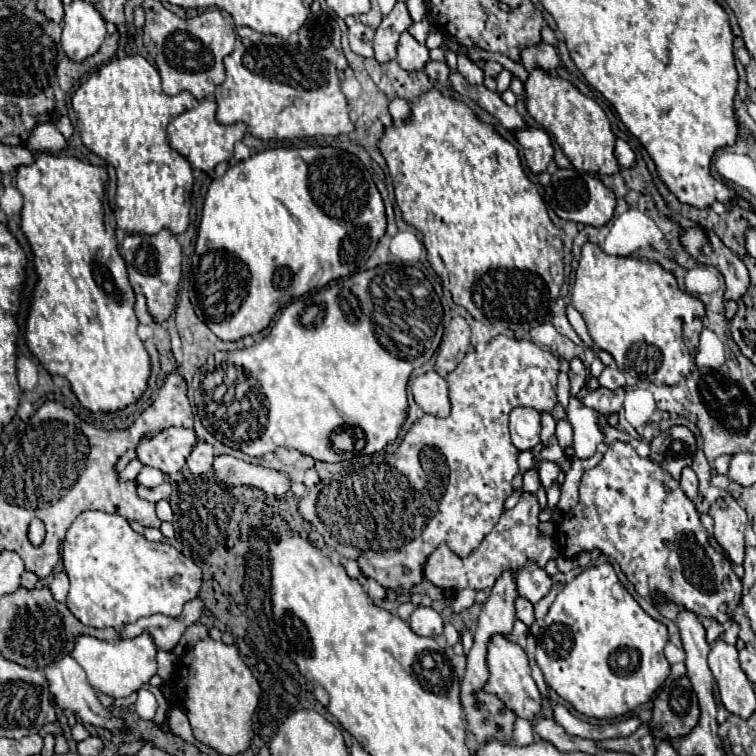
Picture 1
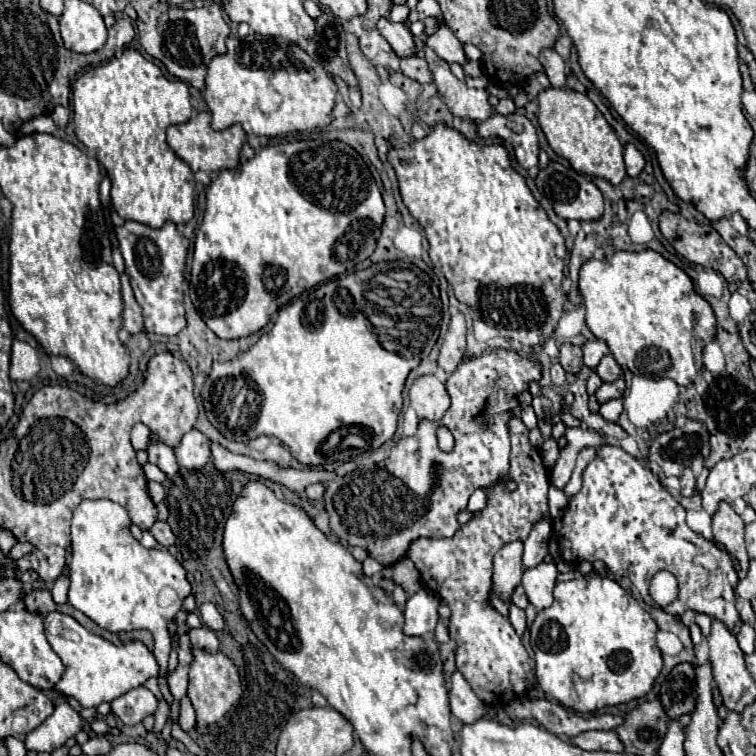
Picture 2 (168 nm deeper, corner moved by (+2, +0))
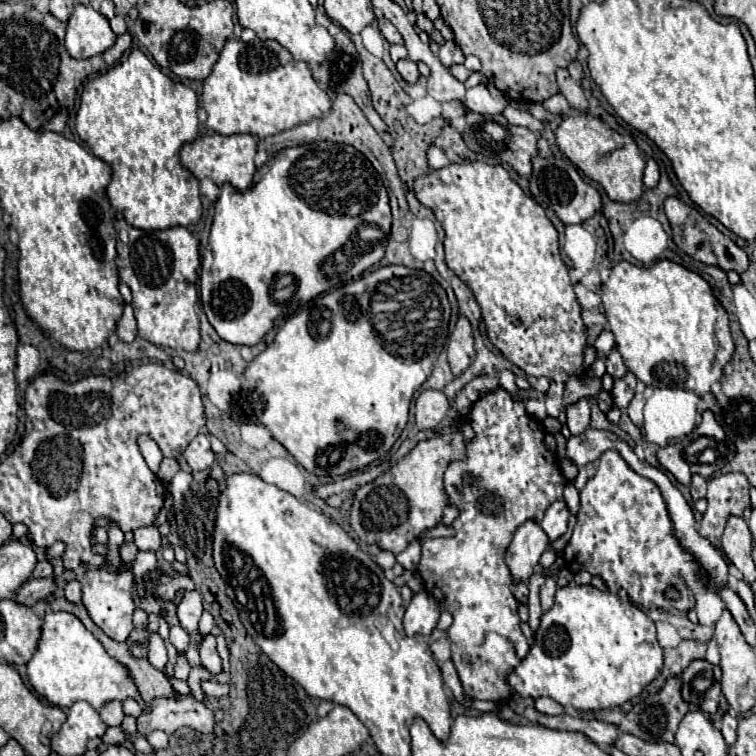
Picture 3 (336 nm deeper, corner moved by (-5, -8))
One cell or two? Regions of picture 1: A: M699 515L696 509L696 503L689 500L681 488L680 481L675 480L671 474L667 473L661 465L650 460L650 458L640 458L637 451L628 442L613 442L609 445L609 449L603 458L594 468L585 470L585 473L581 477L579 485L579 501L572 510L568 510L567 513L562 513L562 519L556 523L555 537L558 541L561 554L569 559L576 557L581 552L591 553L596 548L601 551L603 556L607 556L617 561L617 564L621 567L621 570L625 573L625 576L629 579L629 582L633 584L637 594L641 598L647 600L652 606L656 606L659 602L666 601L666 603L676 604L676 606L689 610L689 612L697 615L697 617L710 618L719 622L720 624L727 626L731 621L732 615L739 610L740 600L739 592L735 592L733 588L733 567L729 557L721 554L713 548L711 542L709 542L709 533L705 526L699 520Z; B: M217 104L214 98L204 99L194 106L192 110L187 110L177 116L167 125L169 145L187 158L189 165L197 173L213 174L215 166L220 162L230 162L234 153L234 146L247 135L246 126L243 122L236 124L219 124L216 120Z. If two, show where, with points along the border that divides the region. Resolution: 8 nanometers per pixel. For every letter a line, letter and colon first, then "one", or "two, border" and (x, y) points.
A: one
B: one

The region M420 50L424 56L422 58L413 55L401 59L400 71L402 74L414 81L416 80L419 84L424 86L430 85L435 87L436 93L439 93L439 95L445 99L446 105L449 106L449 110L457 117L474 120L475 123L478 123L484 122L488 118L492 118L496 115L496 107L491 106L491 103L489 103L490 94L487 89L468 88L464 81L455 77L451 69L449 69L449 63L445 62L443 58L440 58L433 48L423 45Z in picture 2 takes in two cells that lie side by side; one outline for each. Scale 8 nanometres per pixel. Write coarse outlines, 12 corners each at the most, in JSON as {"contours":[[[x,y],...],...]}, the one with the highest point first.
{"contours":[[[433,48],[420,50],[433,87],[452,114],[484,122],[496,115],[487,89],[468,88]],[[425,57],[401,59],[400,71],[424,86],[433,86]]]}

